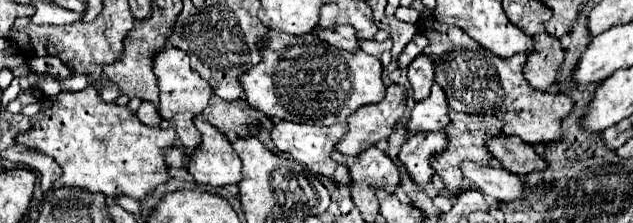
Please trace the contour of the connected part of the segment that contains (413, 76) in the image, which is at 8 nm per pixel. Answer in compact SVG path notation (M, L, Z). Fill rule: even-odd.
M422 53L408 65L408 81L412 83L416 101L428 97L428 91L434 85L434 63L428 59L428 55Z

